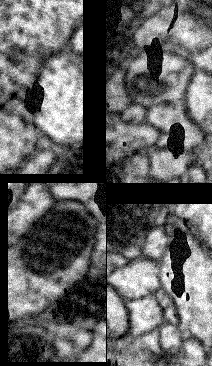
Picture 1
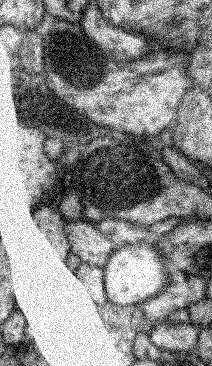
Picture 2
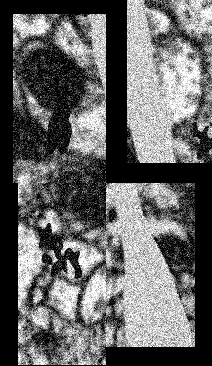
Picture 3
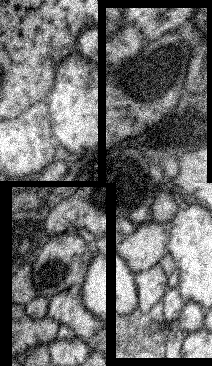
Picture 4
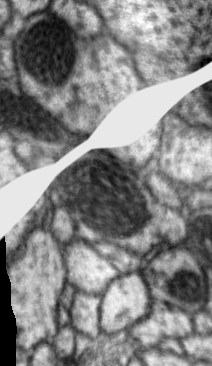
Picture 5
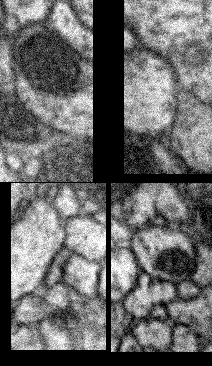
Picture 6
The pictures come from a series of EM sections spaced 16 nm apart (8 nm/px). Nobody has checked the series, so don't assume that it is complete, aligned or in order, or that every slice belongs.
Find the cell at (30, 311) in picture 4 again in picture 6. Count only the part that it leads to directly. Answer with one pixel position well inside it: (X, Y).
(186, 291)

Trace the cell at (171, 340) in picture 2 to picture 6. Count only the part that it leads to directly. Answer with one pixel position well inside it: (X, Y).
(150, 334)

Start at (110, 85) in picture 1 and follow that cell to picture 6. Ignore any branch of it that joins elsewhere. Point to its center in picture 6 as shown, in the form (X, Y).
(207, 273)

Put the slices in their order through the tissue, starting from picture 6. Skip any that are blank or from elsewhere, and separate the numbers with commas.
6, 3, 1, 5, 4, 2

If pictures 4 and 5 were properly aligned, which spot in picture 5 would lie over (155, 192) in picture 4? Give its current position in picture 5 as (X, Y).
(69, 207)

